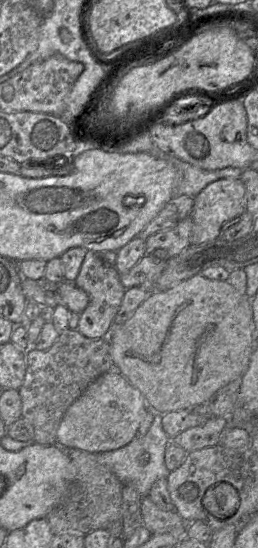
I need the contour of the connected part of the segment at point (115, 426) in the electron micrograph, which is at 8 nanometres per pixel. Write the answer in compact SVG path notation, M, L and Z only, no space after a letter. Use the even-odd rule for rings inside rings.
M113 369L91 382L66 410L57 430L57 445L95 454L117 450L135 437L146 411L141 392Z

